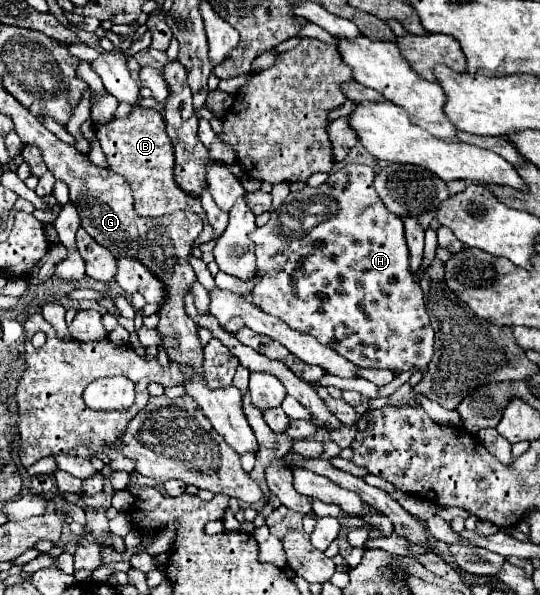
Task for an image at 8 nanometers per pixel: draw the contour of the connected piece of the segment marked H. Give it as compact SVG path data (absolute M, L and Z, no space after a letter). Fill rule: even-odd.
M351 163L351 165L345 165L339 171L331 173L329 179L315 189L305 187L303 191L289 193L287 199L271 213L271 219L263 227L257 227L251 233L251 241L255 243L255 255L257 255L257 271L263 279L253 289L251 297L257 303L257 307L261 307L265 313L283 319L293 329L299 329L299 331L313 335L321 345L335 349L339 355L347 357L355 365L361 365L365 369L389 369L393 373L401 373L401 371L405 371L405 367L425 369L425 365L429 365L429 361L433 357L433 327L431 327L429 315L425 311L423 291L421 291L419 283L413 279L413 273L409 273L409 251L407 251L407 245L405 245L403 223L395 213L389 213L389 209L381 203L381 199L375 193L373 179L375 179L375 171L371 167ZM297 225L315 225L315 227L309 233L297 235Z

